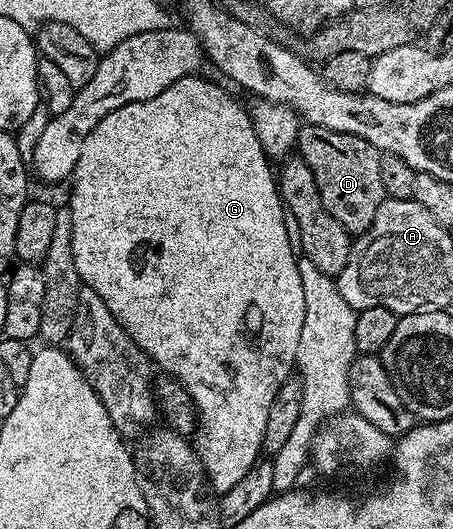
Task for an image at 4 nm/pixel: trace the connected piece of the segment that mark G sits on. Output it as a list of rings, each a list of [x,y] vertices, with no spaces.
[[[198,75],[186,76],[173,86],[161,90],[157,98],[133,102],[105,114],[89,138],[81,146],[81,158],[77,158],[75,171],[69,177],[71,184],[71,241],[73,262],[77,266],[82,283],[91,288],[109,306],[113,318],[145,350],[145,354],[166,375],[179,380],[181,386],[193,398],[197,413],[197,432],[203,435],[197,440],[199,460],[203,464],[203,475],[210,491],[222,494],[234,486],[255,465],[263,452],[265,422],[269,418],[269,405],[282,384],[296,371],[298,343],[301,342],[301,326],[304,325],[305,299],[301,276],[298,274],[297,248],[293,243],[293,232],[285,215],[283,200],[279,196],[276,173],[271,172],[272,161],[265,154],[253,130],[250,111],[242,108],[229,93]]]

